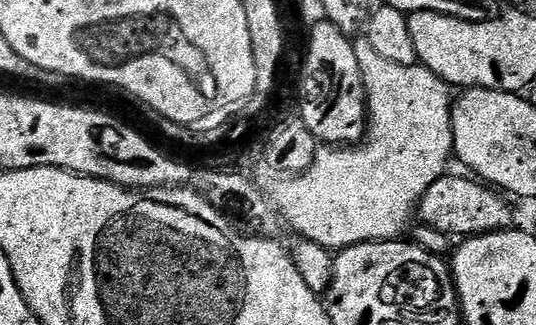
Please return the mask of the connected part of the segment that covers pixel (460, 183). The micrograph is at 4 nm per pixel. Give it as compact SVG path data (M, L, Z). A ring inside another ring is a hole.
M464 176L440 177L429 188L427 195L423 195L419 206L420 224L429 225L435 231L448 233L457 239L478 237L484 233L502 233L505 229L514 228L513 209L504 201L506 198L496 188L472 176Z

